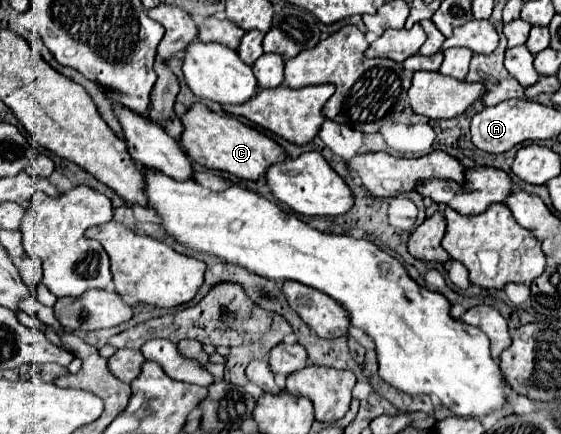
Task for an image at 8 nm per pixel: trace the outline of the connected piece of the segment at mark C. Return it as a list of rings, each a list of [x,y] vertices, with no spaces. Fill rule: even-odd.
[[[201,103],[193,105],[183,115],[181,143],[183,143],[185,151],[187,151],[187,155],[195,163],[199,163],[199,165],[203,165],[207,169],[227,171],[227,173],[231,173],[231,175],[235,175],[239,179],[245,179],[245,181],[259,181],[261,177],[265,177],[267,167],[287,161],[285,149],[279,147],[273,139],[269,139],[267,135],[259,133],[253,127],[243,125],[235,117],[217,115],[217,113],[209,111]]]

